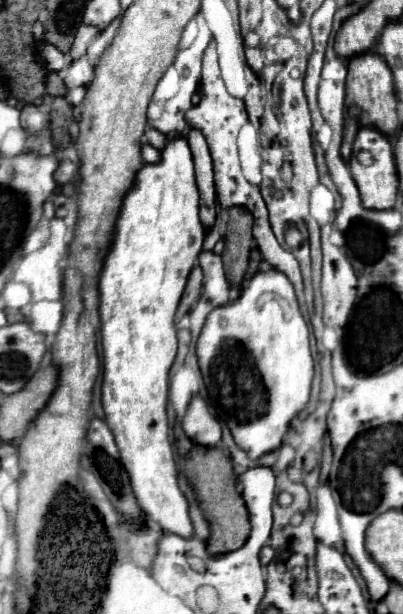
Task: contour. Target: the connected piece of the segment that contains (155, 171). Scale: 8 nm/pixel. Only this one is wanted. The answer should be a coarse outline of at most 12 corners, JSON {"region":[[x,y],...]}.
{"region":[[188,138],[122,200],[102,406],[140,508],[192,536],[168,442],[174,314],[202,252]]}

